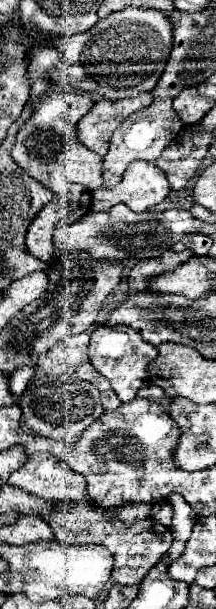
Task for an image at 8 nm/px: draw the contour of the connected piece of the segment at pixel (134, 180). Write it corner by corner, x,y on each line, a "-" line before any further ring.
133,161
125,169
123,181
111,189
99,187
93,191
93,211
105,211
117,203
125,203
133,211
153,209
169,193
165,173
147,161

